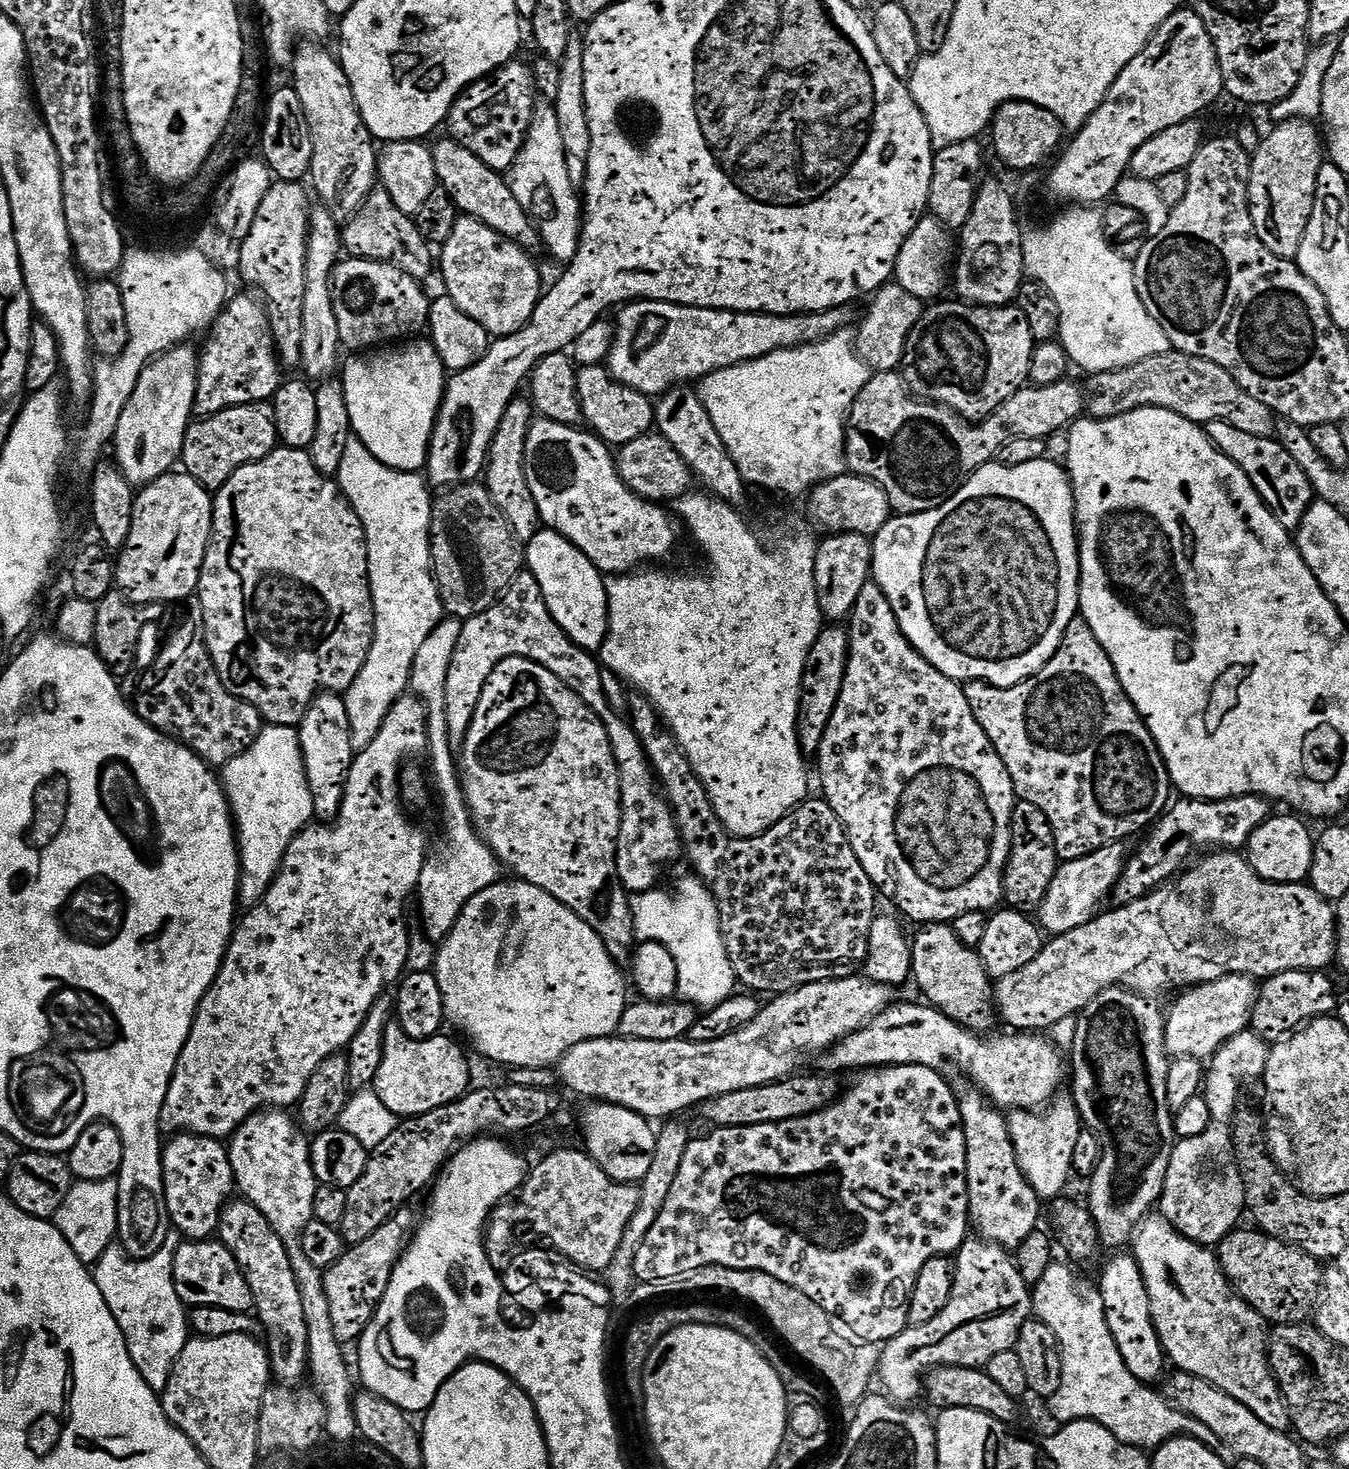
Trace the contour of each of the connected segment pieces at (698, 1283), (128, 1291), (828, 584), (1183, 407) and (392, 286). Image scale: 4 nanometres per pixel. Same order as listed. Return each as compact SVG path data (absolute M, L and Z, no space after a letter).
M706 1266L687 1272L684 1276L666 1281L662 1288L668 1292L729 1292L730 1295L753 1304L776 1327L777 1334L784 1336L783 1343L789 1349L792 1347L814 1371L821 1372L828 1379L837 1398L849 1410L855 1409L869 1395L868 1387L872 1380L874 1384L880 1366L881 1345L858 1338L858 1334L854 1334L846 1322L835 1319L829 1312L822 1310L822 1306L806 1298L802 1290L786 1282L778 1282L778 1278L770 1278L770 1274L765 1272L734 1270L726 1266Z
M170 1234L158 1254L135 1260L119 1242L113 1242L94 1266L98 1290L102 1290L102 1298L106 1298L114 1322L118 1322L126 1338L130 1358L138 1366L138 1374L142 1374L146 1386L158 1394L166 1390L174 1366L190 1339L190 1316L174 1286L174 1258L181 1243L179 1235Z
M828 534L816 545L816 561L814 562L814 586L818 590L818 606L820 615L828 622L844 622L851 617L854 606L858 602L858 594L862 594L862 586L870 583L872 574L872 540L862 534Z
M1173 350L1161 356L1146 358L1134 366L1097 372L1089 380L1092 381L1086 384L1086 412L1093 420L1105 420L1139 408L1165 408L1201 426L1221 420L1238 430L1246 430L1246 434L1258 434L1258 438L1272 436L1276 430L1277 417L1274 413L1262 406L1258 398L1246 394L1246 390L1234 382L1229 372L1222 370L1222 366L1214 366L1214 362L1206 362L1206 358L1194 358L1185 352Z
M341 259L332 271L332 302L338 318L340 343L348 350L372 350L389 342L404 342L428 327L428 306L430 296L424 293L425 285L410 274L382 262L369 260Z

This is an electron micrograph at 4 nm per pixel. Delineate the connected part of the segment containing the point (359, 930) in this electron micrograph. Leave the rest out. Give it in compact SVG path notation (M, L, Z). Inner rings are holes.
M390 718L382 722L382 730L378 730L374 742L370 742L370 746L353 755L346 778L346 798L342 798L340 817L331 822L313 822L294 837L286 850L276 881L270 885L260 903L245 911L248 913L245 916L243 913L242 919L237 923L236 930L232 933L232 941L228 943L228 953L224 955L224 965L220 967L212 989L202 998L188 1041L176 1063L160 1115L160 1127L165 1133L228 1138L252 1116L269 1106L276 1110L288 1110L291 1109L291 1104L292 1107L299 1105L306 1090L306 1082L310 1082L310 1074L314 1074L314 1070L318 1070L318 1066L322 1066L326 1058L343 1053L347 1049L370 1014L374 1002L378 1002L378 998L385 995L405 975L409 967L408 895L411 897L415 893L422 870L430 859L430 853L427 834L408 817L409 809L402 795L402 769L406 764L404 760L412 760L415 756L423 757L427 753L428 731L422 718L396 719Z

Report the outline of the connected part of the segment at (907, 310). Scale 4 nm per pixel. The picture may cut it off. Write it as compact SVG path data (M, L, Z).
M895 282L882 285L871 300L872 305L869 306L860 329L855 329L854 332L856 352L873 373L895 372L903 365L906 342L914 326L918 326L918 318L922 318L926 304Z

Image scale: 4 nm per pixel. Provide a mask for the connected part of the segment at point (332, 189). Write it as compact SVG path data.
M304 42L295 49L290 65L291 72L290 84L302 101L302 110L306 114L306 122L310 126L310 134L314 142L310 173L314 192L316 187L316 192L320 196L357 196L357 198L369 196L378 184L376 171L378 148L373 136L368 132L368 127L362 122L360 111L354 102L350 78L346 78L346 70L340 65L339 59L333 53L331 56L324 46L316 42Z

